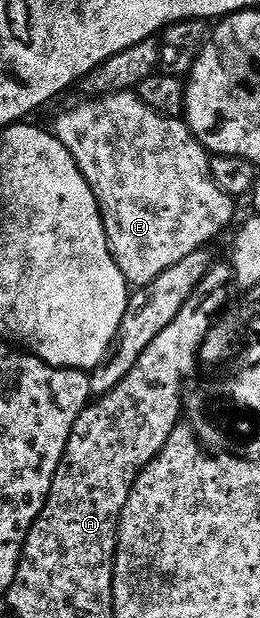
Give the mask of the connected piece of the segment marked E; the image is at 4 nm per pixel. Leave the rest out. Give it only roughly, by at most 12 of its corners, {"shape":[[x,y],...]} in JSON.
{"shape":[[90,97],[72,153],[131,288],[233,221],[182,119]]}

